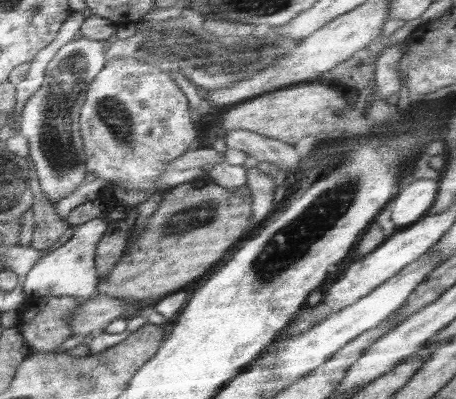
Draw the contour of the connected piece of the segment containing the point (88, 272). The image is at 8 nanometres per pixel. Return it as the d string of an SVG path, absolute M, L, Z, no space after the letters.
M104 217L72 225L73 235L71 238L68 238L65 244L63 243L54 251L41 256L29 269L29 272L24 275L24 280L18 291L23 292L26 297L37 293L43 296L71 295L87 299L98 294L99 279L95 271L95 250L97 250L97 244L99 244L108 225L109 222Z

